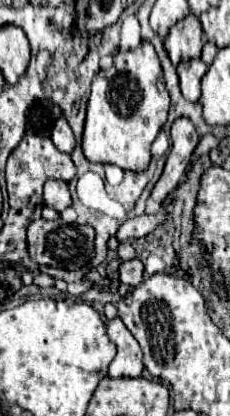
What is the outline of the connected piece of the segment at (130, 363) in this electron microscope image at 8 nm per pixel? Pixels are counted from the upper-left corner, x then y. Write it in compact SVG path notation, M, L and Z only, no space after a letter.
M119 317L107 323L107 335L117 345L117 355L109 365L109 375L111 377L139 377L143 371L141 347Z

